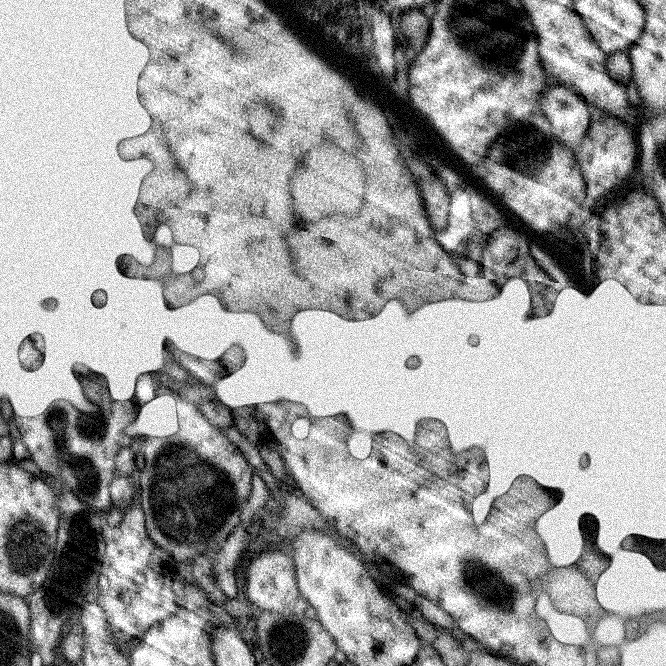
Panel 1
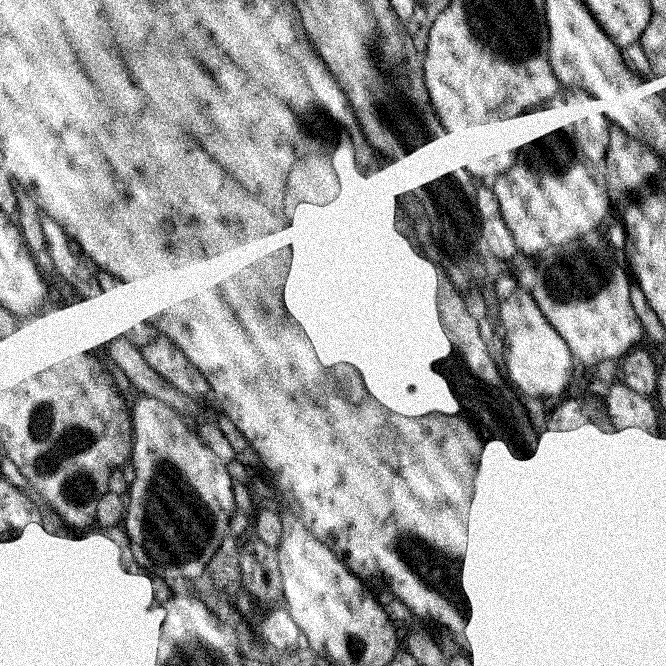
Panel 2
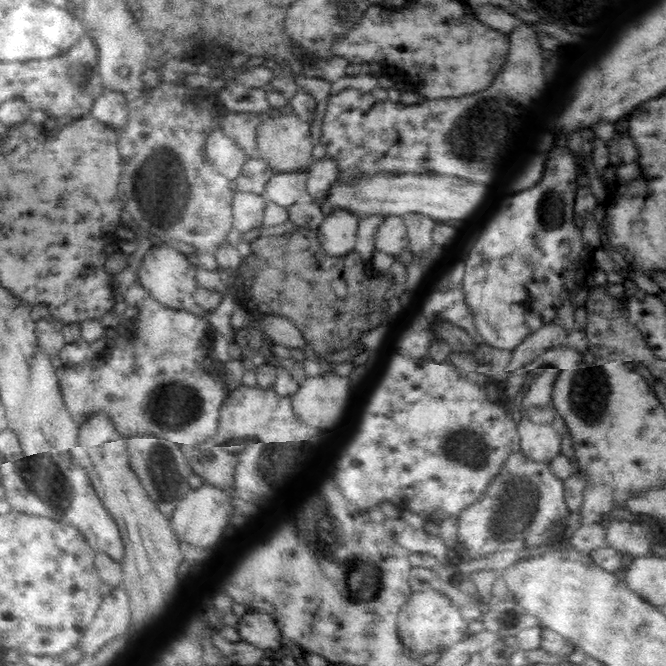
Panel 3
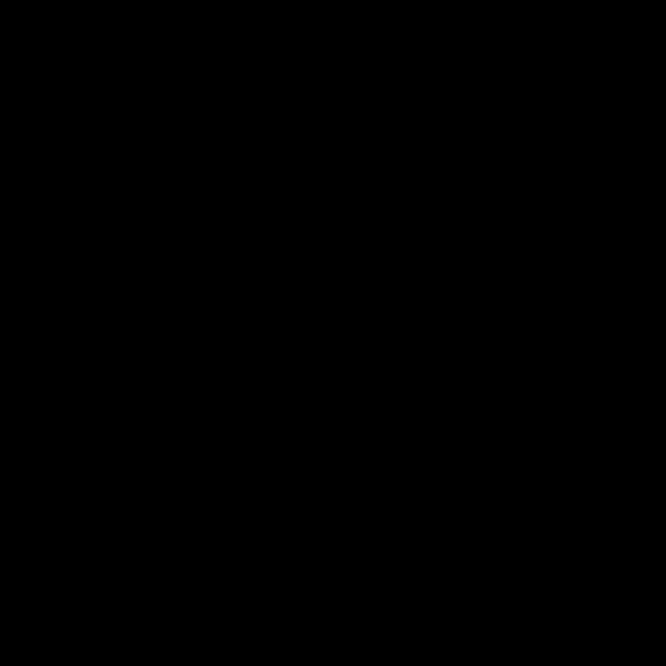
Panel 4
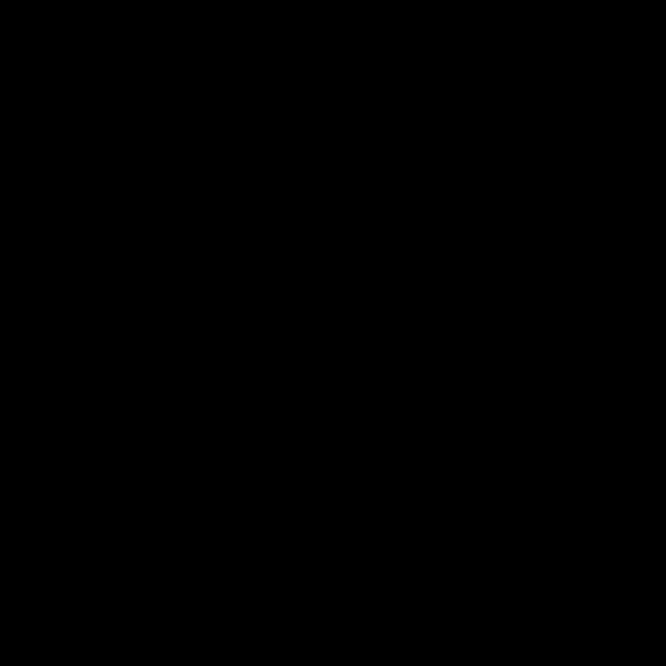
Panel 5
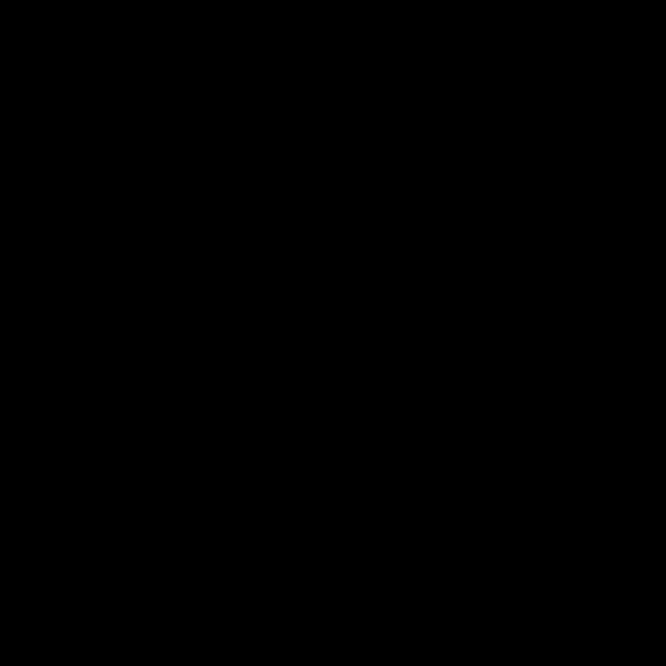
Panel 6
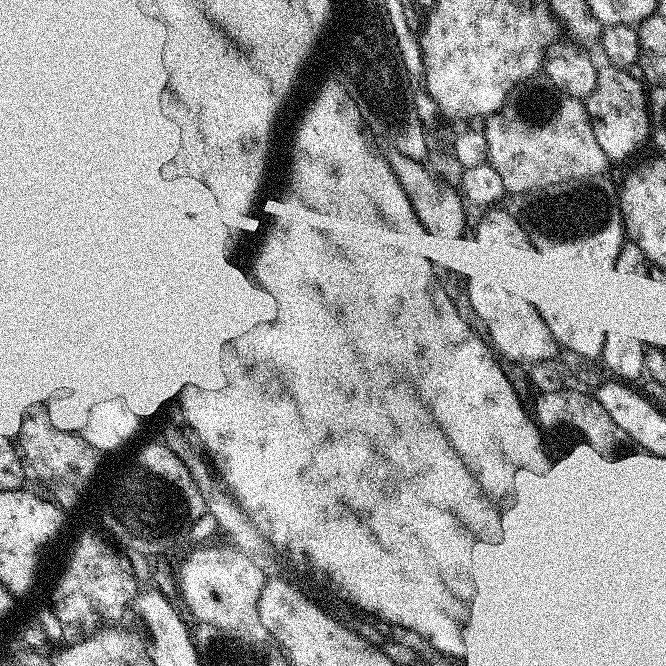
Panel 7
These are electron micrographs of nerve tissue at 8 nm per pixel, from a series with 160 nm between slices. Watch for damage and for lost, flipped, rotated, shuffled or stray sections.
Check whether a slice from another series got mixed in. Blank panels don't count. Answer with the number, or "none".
3

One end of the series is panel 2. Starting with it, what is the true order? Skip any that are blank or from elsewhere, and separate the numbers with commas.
2, 1, 7

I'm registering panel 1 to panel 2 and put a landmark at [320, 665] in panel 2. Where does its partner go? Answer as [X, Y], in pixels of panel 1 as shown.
[331, 645]

